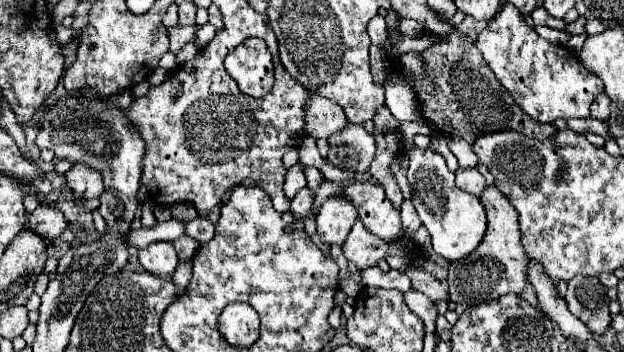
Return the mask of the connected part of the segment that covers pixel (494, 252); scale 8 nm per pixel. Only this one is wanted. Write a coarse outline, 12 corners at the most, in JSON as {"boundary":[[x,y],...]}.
{"boundary":[[488,185],[484,241],[450,263],[454,303],[476,305],[526,285],[516,209]]}

